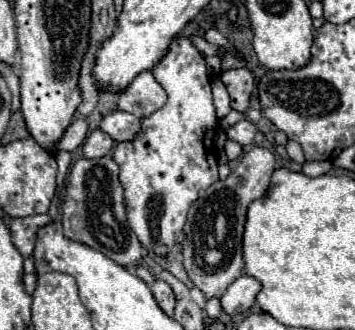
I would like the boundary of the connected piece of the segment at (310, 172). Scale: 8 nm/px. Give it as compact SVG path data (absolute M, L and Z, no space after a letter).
M305 162L301 172L307 176L323 176L329 170L331 170L331 162Z

